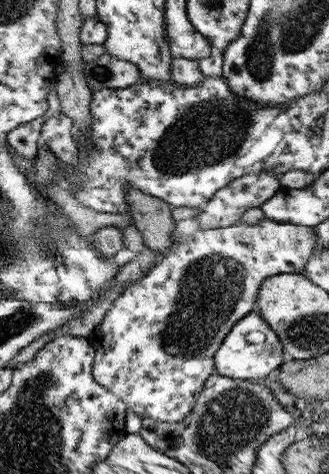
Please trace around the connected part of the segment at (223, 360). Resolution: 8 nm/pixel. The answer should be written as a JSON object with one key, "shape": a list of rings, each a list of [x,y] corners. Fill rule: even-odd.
{"shape":[[[256,312],[241,318],[214,355],[217,373],[231,379],[258,381],[283,365],[284,349],[273,328]]]}

